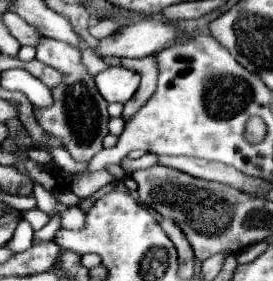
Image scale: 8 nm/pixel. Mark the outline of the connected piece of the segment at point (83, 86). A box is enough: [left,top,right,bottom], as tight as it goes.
[33,38,109,162]

